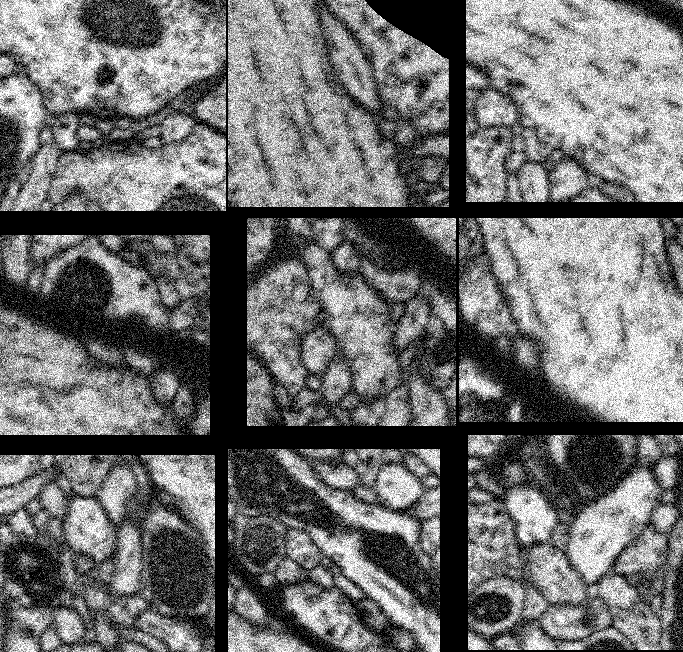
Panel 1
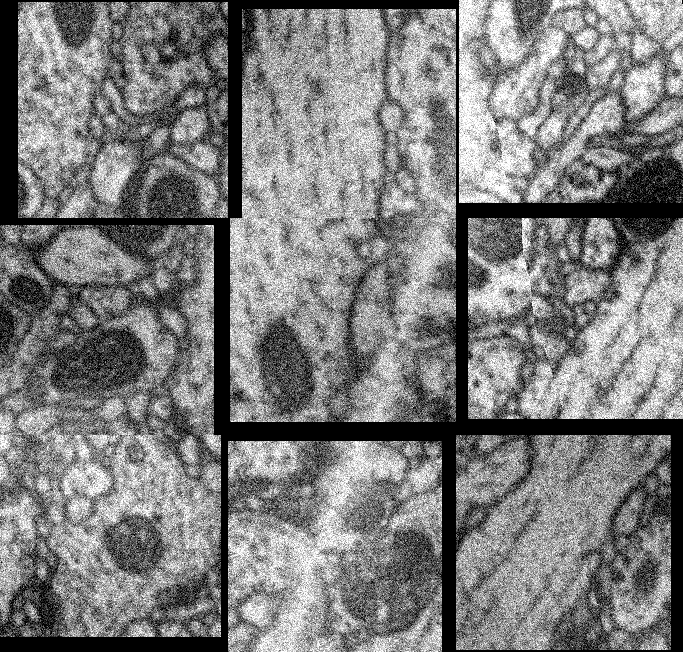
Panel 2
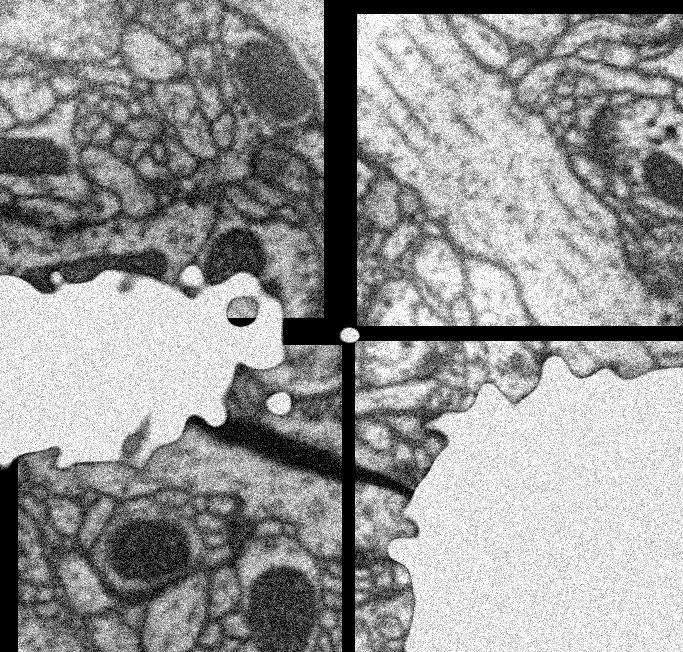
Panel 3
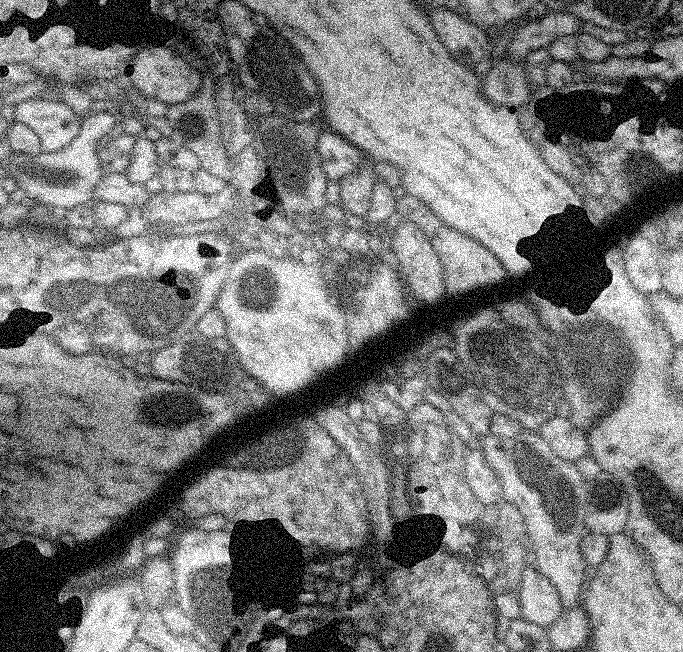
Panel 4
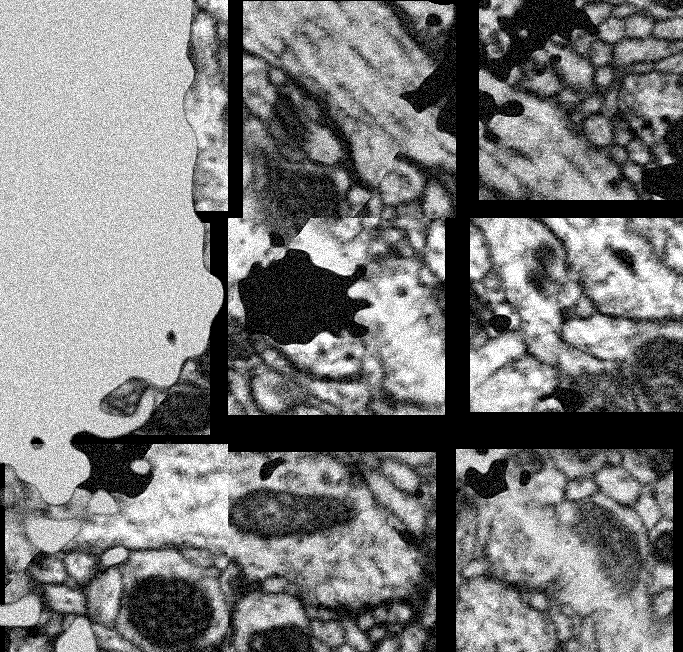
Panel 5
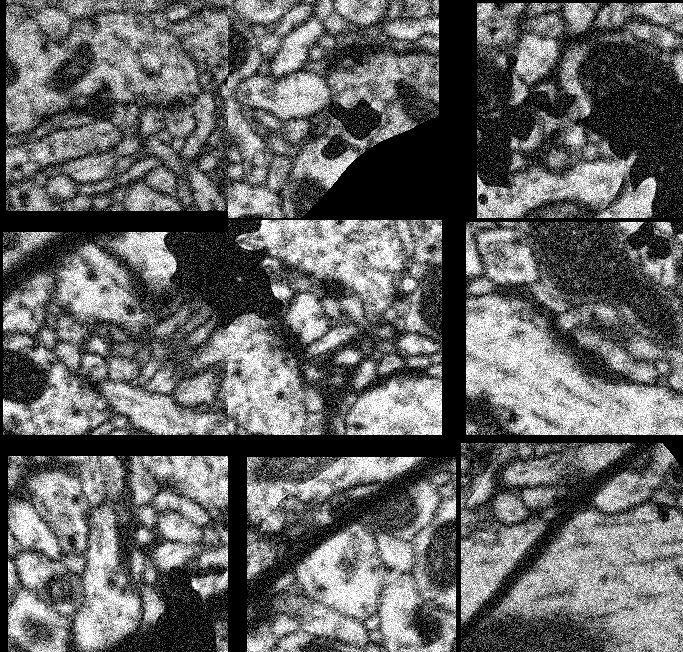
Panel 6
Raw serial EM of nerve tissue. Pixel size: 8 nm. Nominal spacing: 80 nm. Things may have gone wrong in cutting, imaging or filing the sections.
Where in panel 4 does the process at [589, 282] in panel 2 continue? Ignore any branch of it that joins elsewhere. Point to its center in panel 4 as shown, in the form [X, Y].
[355, 189]

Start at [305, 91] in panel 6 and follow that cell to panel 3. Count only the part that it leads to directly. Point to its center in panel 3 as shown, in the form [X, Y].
[151, 58]

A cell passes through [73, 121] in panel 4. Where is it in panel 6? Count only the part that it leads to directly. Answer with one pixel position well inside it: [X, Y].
[361, 3]

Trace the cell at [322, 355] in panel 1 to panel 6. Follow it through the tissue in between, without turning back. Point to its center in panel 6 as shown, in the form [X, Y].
[28, 528]

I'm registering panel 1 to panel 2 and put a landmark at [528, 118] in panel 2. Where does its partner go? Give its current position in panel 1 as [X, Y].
[43, 638]

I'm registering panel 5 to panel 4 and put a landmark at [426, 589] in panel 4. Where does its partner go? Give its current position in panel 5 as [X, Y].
[484, 624]

